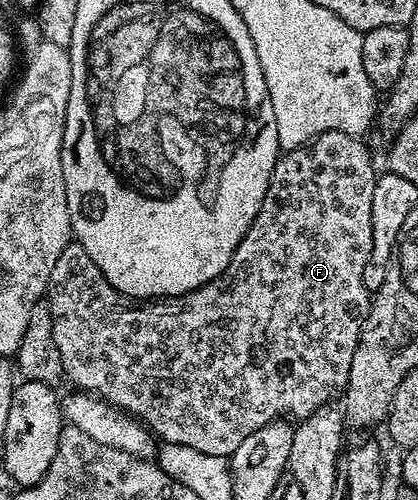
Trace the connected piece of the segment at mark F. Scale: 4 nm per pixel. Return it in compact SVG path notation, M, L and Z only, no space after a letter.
M329 131L314 137L306 145L286 150L275 162L265 199L261 199L261 211L257 211L249 231L245 231L229 267L225 267L225 271L209 283L180 297L144 301L127 297L113 288L105 275L101 275L101 267L89 259L89 251L85 251L85 247L77 243L67 245L57 263L53 263L45 294L53 315L53 339L57 339L57 351L61 351L66 380L71 380L76 390L94 393L118 409L140 418L160 442L193 447L193 451L205 451L205 455L225 458L230 458L231 453L241 447L241 442L253 435L253 431L271 421L306 419L323 406L332 404L347 388L349 367L353 367L353 351L357 351L363 324L371 310L372 294L365 287L365 263L369 263L369 251L373 251L373 187L377 168L371 162L371 153L365 142L341 131Z

